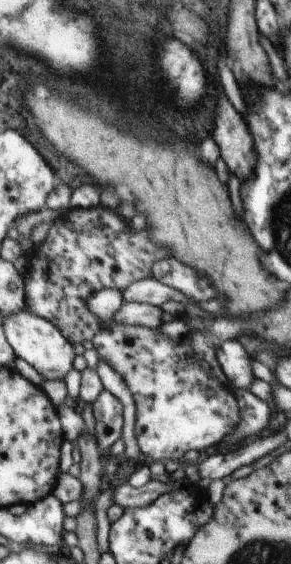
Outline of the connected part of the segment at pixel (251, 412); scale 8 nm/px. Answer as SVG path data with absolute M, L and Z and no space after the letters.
M238 390L236 403L240 408L240 423L237 423L232 432L222 440L221 444L218 444L219 449L229 442L237 442L245 436L257 434L267 424L269 406L267 406L267 402L261 402L260 399L251 394L250 390Z

